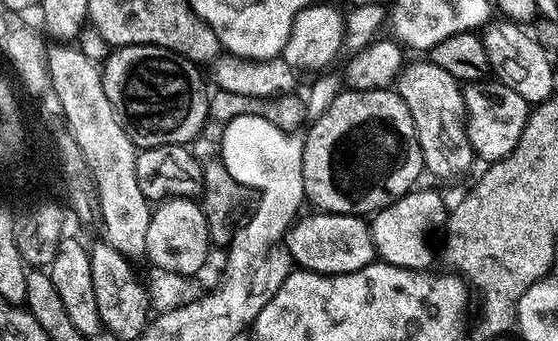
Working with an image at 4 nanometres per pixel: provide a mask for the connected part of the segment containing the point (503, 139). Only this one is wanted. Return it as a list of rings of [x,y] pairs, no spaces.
[[[484,80],[464,85],[463,99],[467,108],[467,135],[476,159],[484,158],[484,163],[490,164],[509,156],[509,152],[517,148],[521,132],[525,132],[529,103],[501,80]]]

